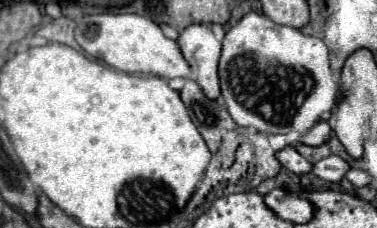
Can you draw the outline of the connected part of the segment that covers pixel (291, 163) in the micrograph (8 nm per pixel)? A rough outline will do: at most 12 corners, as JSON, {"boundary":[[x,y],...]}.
{"boundary":[[296,147],[276,151],[276,159],[288,171],[310,173],[312,163]]}

